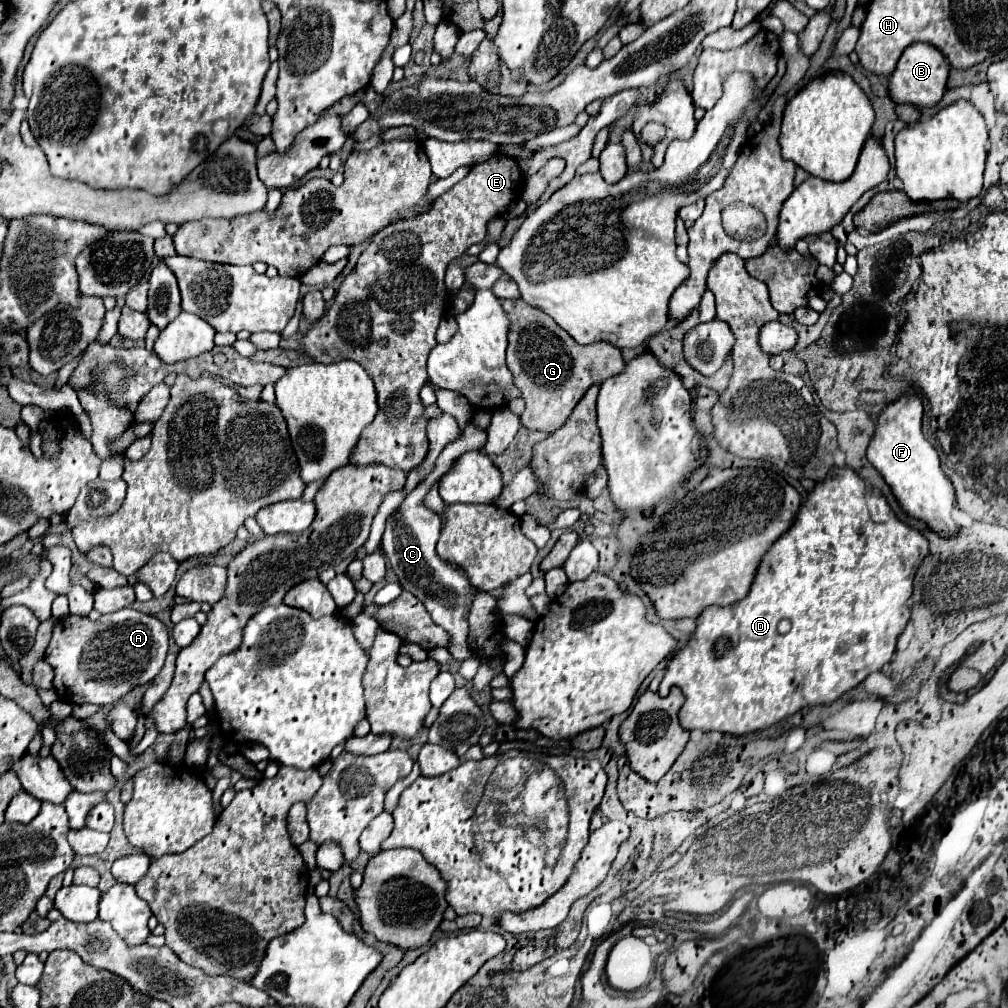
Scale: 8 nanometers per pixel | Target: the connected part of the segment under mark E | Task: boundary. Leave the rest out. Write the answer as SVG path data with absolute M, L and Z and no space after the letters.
M498 154L488 162L480 162L470 168L468 176L438 196L432 206L420 216L400 220L396 224L386 226L378 234L370 238L368 248L358 258L356 268L344 278L338 288L330 310L304 334L302 350L312 356L316 362L334 364L340 360L358 362L374 380L378 394L378 414L364 428L356 450L352 452L354 466L366 464L386 464L398 470L406 470L406 474L424 460L428 452L424 406L420 402L420 388L426 384L426 358L430 350L438 344L436 330L448 308L448 292L444 286L444 274L448 264L462 256L472 244L480 244L486 236L488 222L506 212L512 200L518 200L522 194L522 170L518 160L506 154Z

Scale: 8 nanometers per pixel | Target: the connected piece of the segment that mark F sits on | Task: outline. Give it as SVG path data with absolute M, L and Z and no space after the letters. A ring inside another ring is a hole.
M906 392L900 394L892 404L886 404L876 420L876 430L872 434L872 442L868 444L868 460L872 462L872 466L884 476L886 484L892 488L892 492L896 494L900 506L914 518L926 520L926 524L938 532L938 534L946 534L946 536L954 536L958 532L958 526L952 520L952 510L954 510L954 488L950 484L950 480L944 476L942 468L940 468L940 458L938 452L934 450L934 446L924 438L922 434L922 402L914 392Z

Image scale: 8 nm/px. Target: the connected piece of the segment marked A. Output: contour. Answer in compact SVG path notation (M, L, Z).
M124 608L98 622L86 616L66 616L54 626L44 660L54 668L54 690L70 704L114 704L136 686L146 686L162 670L170 634L166 626L150 614Z

